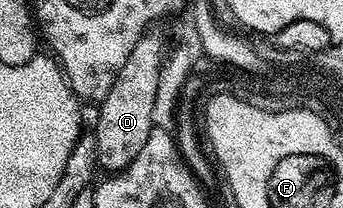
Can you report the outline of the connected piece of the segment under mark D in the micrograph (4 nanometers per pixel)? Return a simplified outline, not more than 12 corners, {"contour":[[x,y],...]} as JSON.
{"contour":[[142,35],[97,111],[97,162],[124,171],[154,131],[167,47]]}

